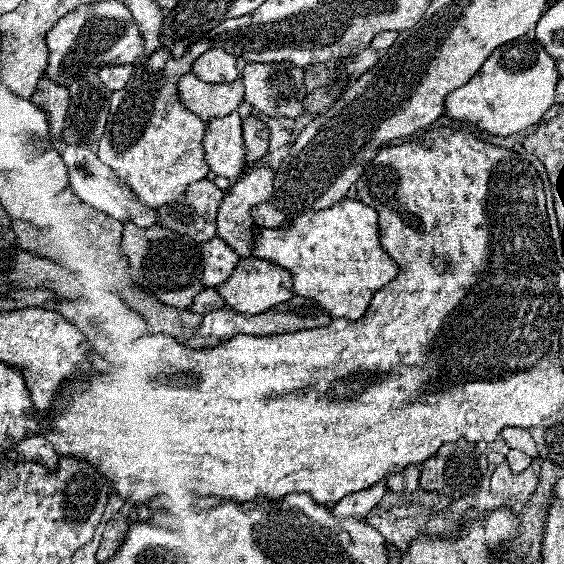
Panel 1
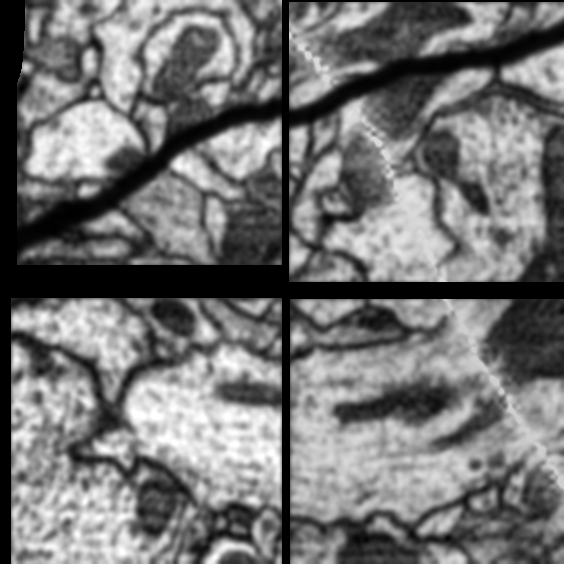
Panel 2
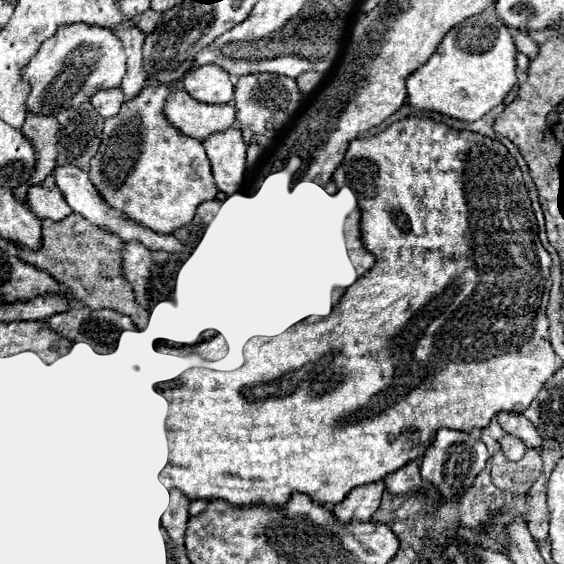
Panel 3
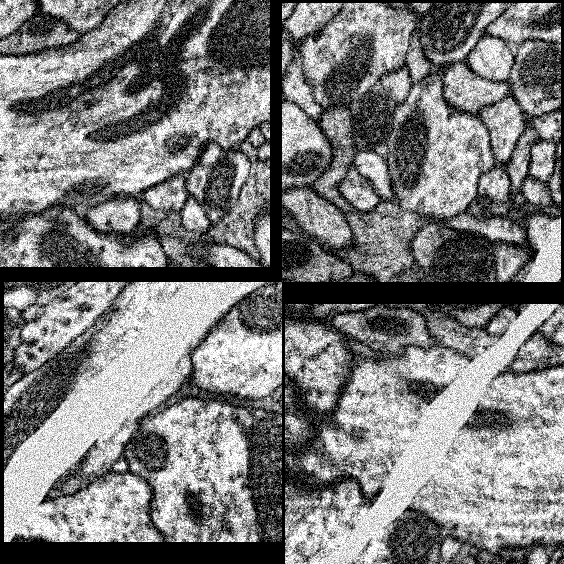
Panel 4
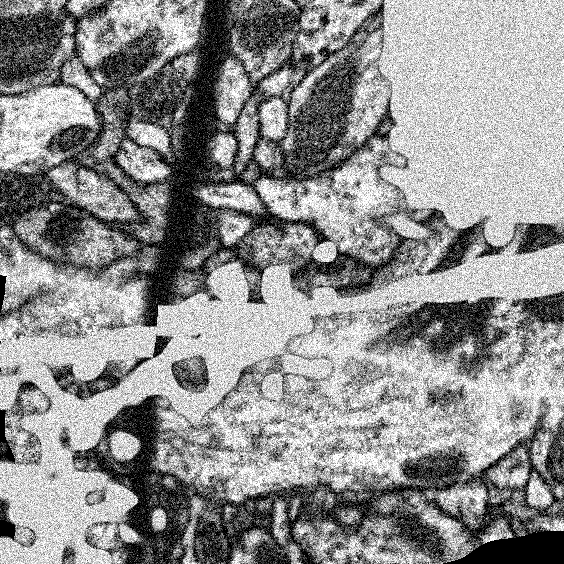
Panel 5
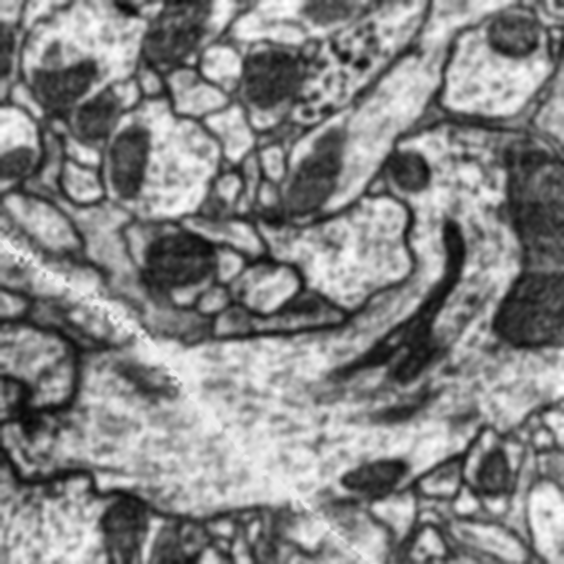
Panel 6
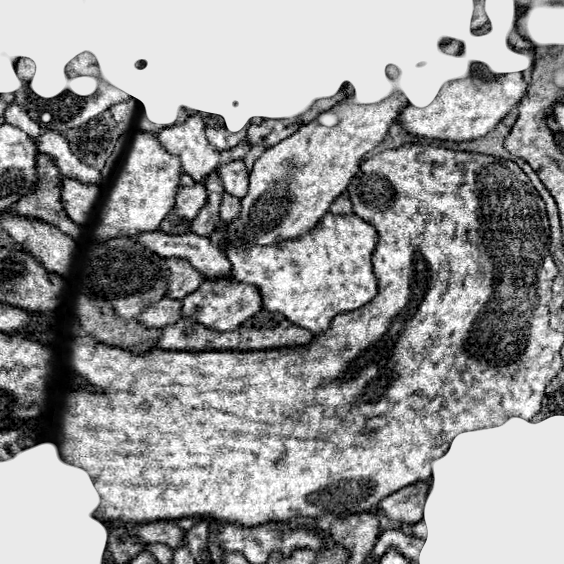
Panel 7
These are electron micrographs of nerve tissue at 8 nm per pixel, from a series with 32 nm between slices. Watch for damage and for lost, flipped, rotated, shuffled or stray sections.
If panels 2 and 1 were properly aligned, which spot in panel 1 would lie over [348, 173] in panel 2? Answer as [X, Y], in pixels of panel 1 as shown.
[277, 186]

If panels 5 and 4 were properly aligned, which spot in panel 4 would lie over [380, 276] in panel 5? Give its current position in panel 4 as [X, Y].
[83, 41]

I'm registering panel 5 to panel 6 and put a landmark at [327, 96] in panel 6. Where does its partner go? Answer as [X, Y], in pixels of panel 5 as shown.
[324, 38]

